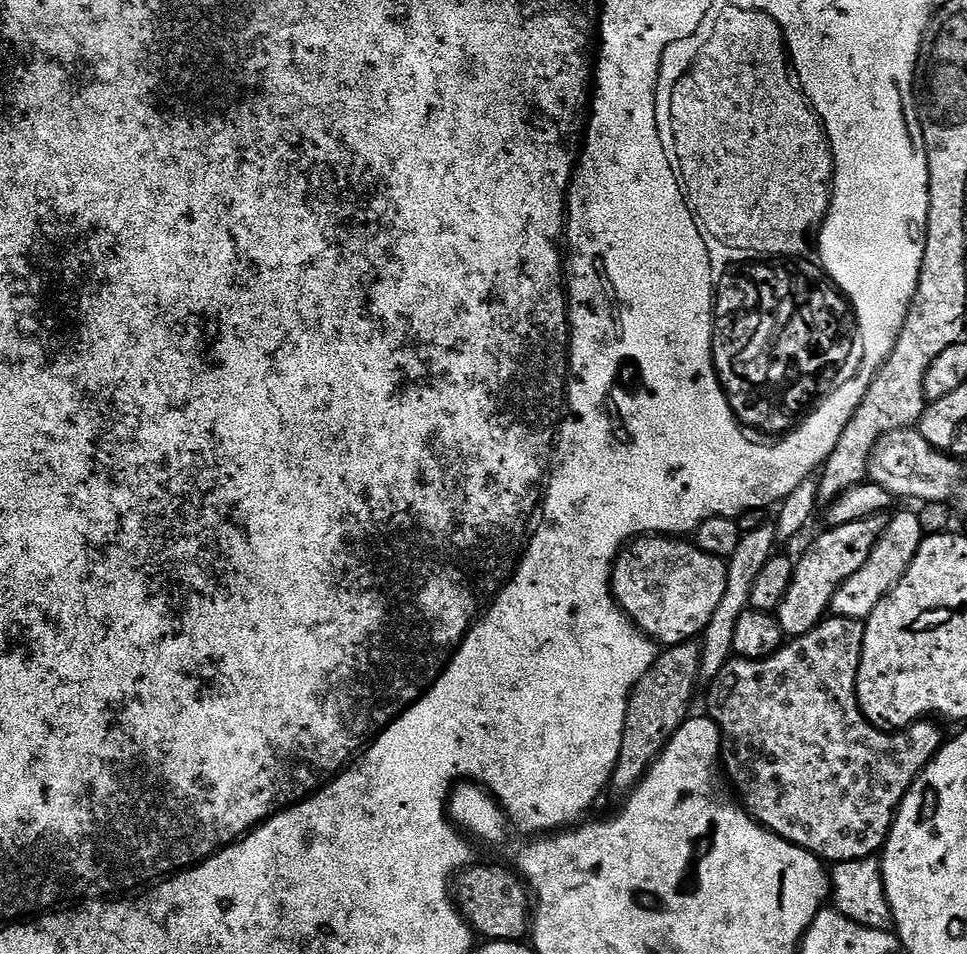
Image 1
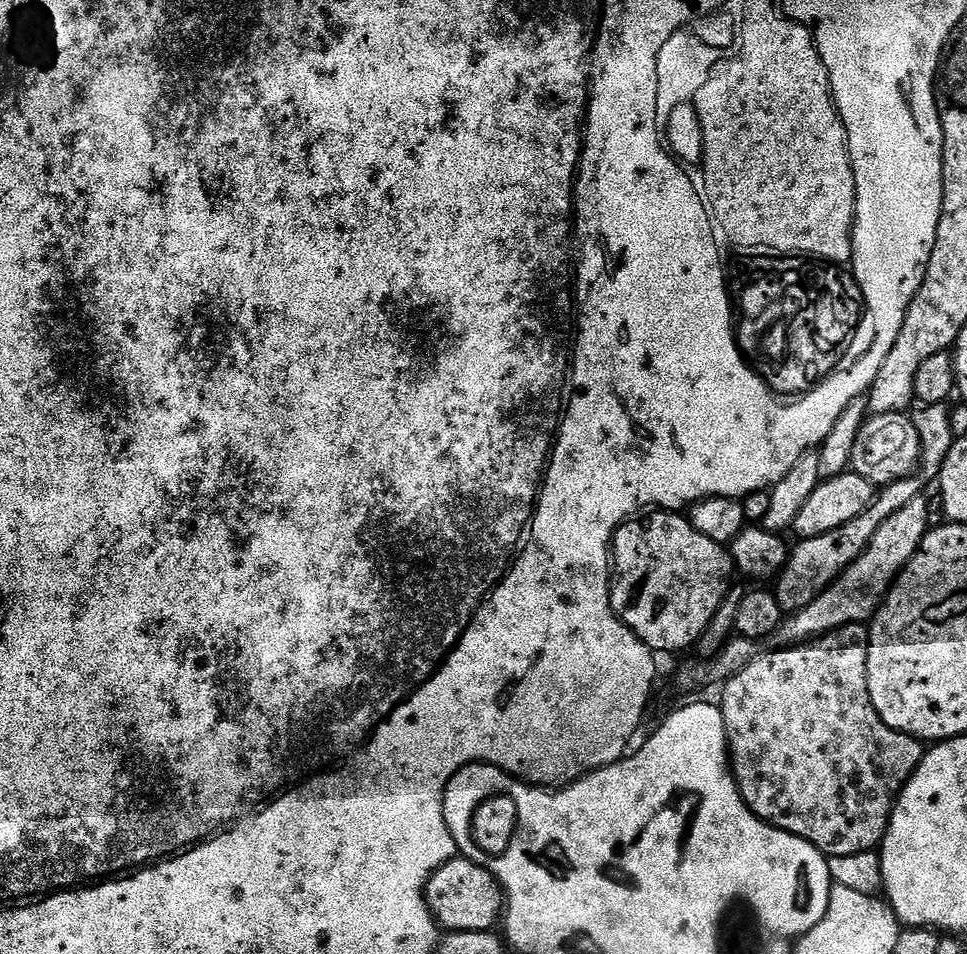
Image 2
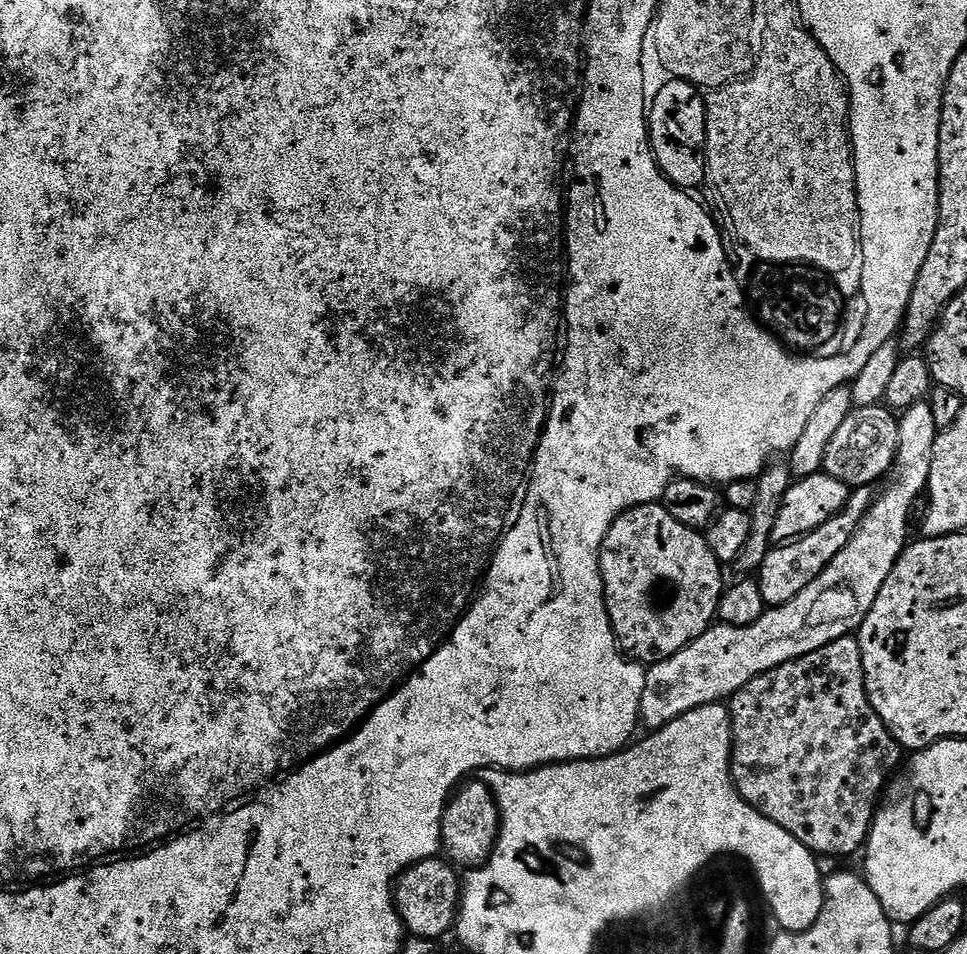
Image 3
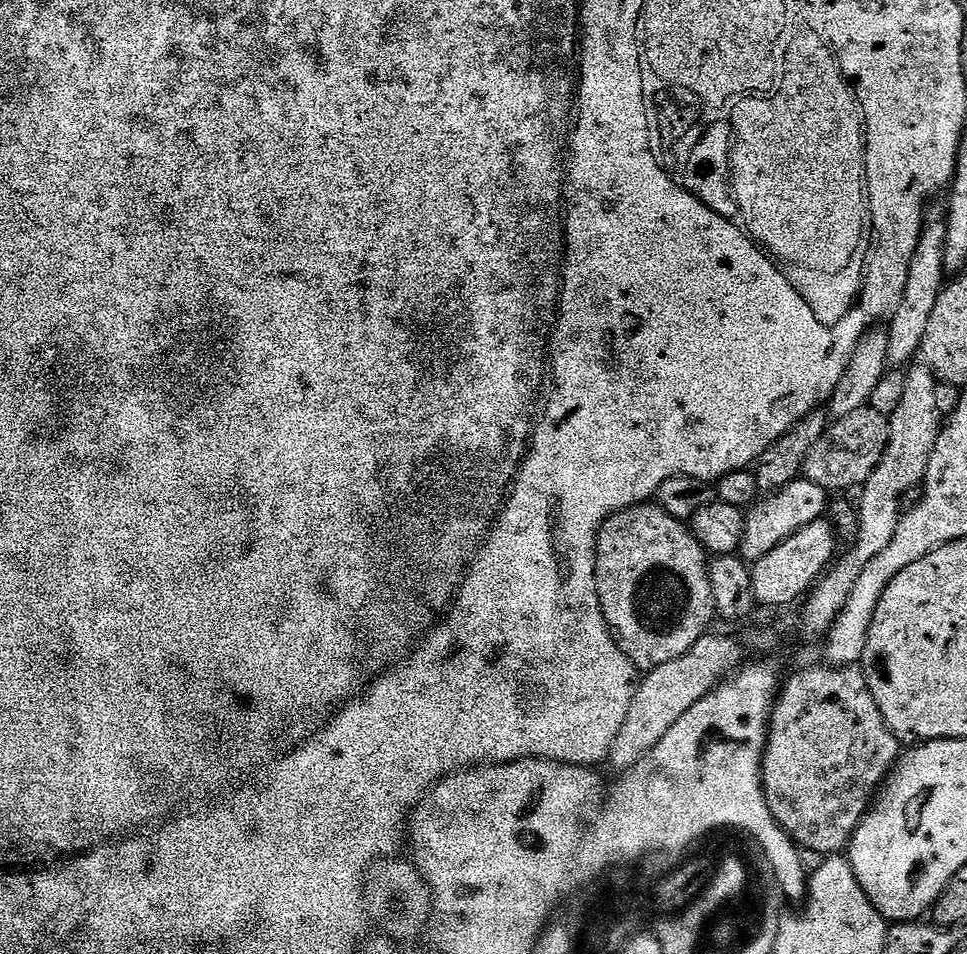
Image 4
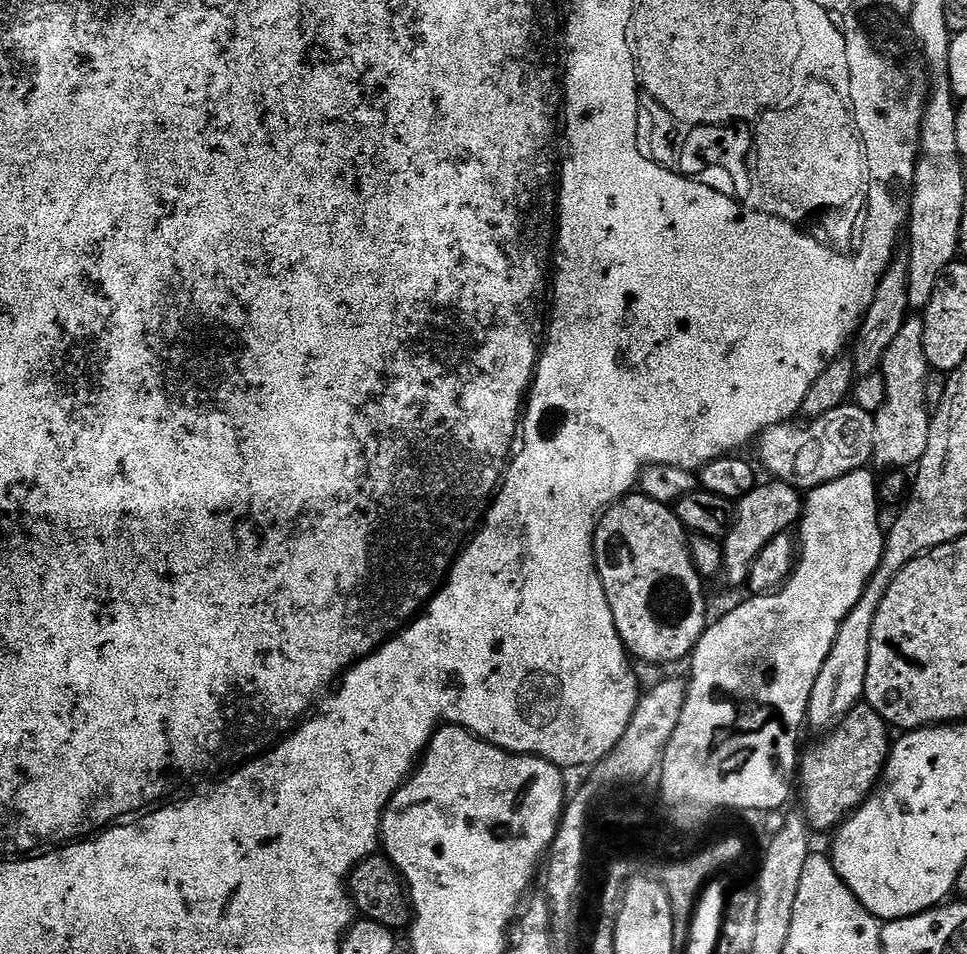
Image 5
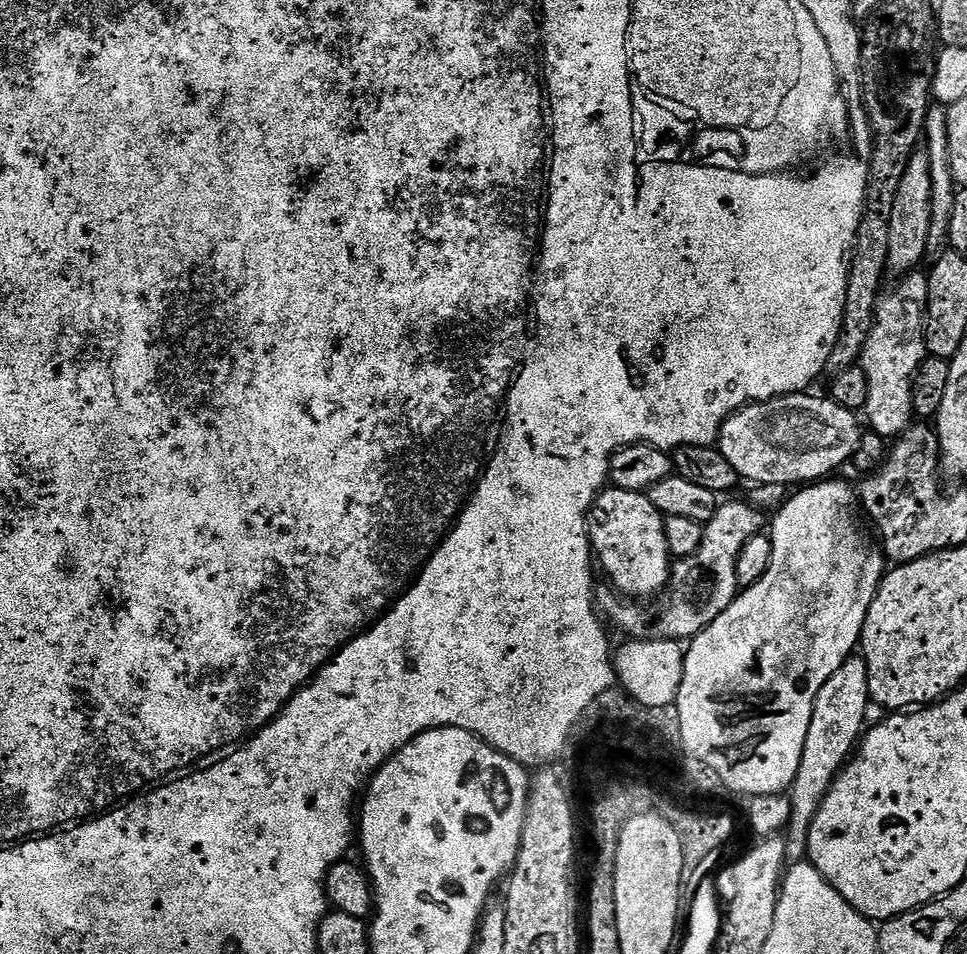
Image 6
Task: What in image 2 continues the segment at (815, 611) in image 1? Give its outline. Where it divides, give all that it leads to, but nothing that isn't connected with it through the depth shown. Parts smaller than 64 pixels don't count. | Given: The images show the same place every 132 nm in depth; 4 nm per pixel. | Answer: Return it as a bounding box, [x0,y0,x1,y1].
[774,474,924,614]

